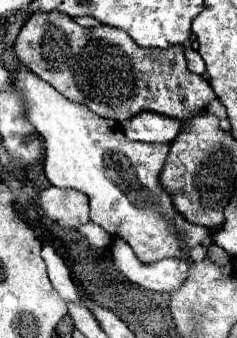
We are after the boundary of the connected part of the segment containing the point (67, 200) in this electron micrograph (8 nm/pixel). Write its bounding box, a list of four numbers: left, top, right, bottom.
[37,186,89,228]

